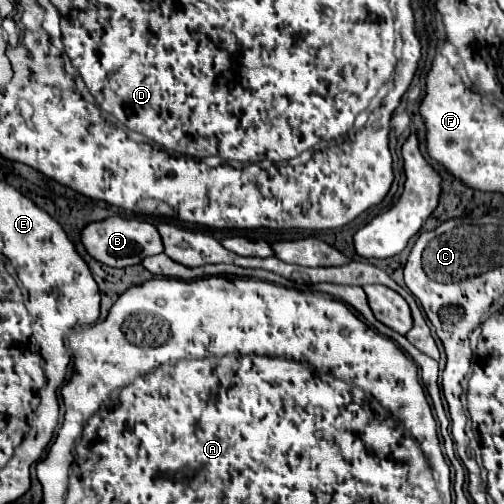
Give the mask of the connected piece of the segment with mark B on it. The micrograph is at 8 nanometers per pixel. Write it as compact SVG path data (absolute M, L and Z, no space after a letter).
M109 217L105 221L97 221L97 223L89 223L83 231L81 231L81 241L87 249L87 253L91 257L95 257L97 261L111 265L111 267L129 267L129 265L137 265L141 263L145 257L149 255L157 255L163 253L163 241L161 235L157 231L157 227L153 227L147 221L137 221L137 219L121 219L121 217Z

